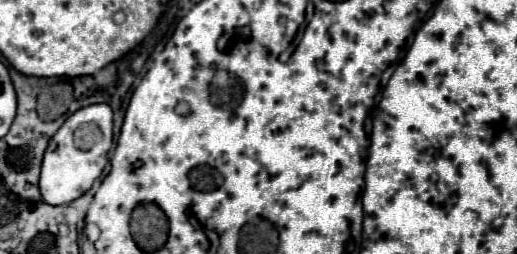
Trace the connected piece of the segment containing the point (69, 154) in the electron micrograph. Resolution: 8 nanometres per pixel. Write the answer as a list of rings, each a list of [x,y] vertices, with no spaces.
[[[105,103],[87,105],[75,111],[71,117],[67,117],[67,121],[49,141],[43,155],[39,179],[43,201],[49,205],[65,205],[79,199],[85,191],[89,191],[107,163],[107,153],[111,145],[113,145],[113,111],[109,105]]]

